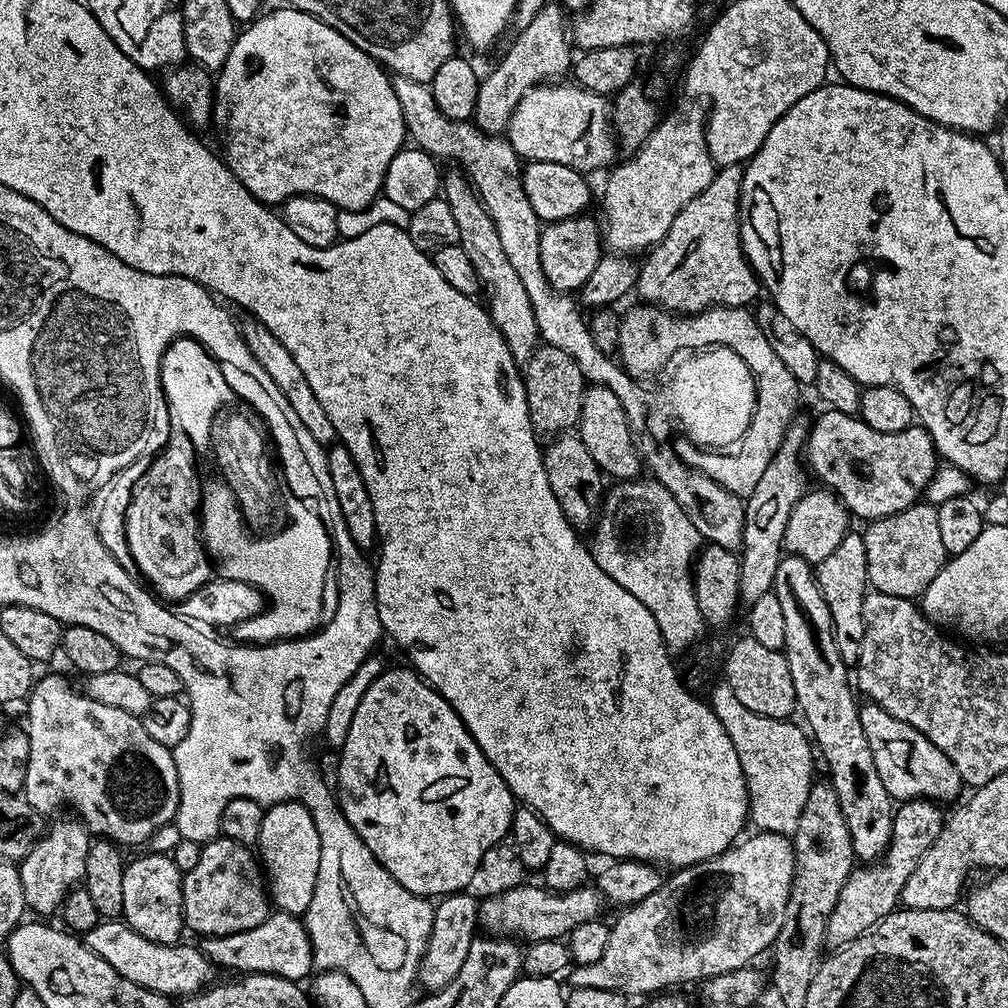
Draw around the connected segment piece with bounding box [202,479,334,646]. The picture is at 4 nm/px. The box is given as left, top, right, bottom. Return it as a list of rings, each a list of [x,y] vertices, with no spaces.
[[[220,480],[209,484],[207,481],[202,488],[202,543],[223,579],[256,587],[267,600],[264,611],[243,621],[236,636],[249,645],[263,646],[315,633],[322,624],[324,587],[330,584],[330,569],[334,564],[332,538],[322,518],[311,507],[296,506],[300,508],[293,510],[292,521],[281,532],[255,536],[244,525],[245,513],[235,492]]]

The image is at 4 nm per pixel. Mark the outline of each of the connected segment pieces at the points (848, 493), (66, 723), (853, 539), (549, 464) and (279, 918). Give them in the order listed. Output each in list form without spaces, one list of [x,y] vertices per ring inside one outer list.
[[[824,410],[816,421],[811,421],[811,475],[815,479],[817,476],[825,489],[835,492],[853,517],[861,516],[864,522],[898,514],[917,503],[925,495],[937,467],[936,447],[922,426],[882,434],[870,430],[870,426],[856,416],[831,410]]]
[[[44,676],[35,681],[27,697],[30,762],[26,766],[23,798],[34,810],[51,814],[59,808],[73,808],[93,837],[112,841],[117,846],[144,844],[159,828],[173,823],[180,806],[178,766],[174,766],[172,749],[154,742],[146,734],[141,717],[126,714],[118,706],[106,706],[83,691],[72,688],[64,676]]]
[[[856,530],[849,531],[848,535],[838,542],[838,550],[830,554],[820,564],[815,565],[817,586],[821,590],[822,598],[829,606],[830,616],[833,618],[834,638],[838,646],[838,654],[847,666],[856,666],[860,663],[860,645],[864,642],[866,622],[862,614],[862,606],[866,594],[870,590],[868,583],[868,567],[866,566],[866,542],[863,535]]]
[[[560,434],[553,440],[556,441],[542,452],[550,490],[554,490],[554,498],[558,498],[558,506],[562,506],[562,514],[566,514],[573,528],[591,529],[601,515],[606,497],[606,477],[579,435]]]
[[[279,910],[273,911],[262,923],[250,930],[226,936],[203,937],[198,947],[217,969],[233,968],[236,974],[266,974],[300,982],[314,968],[308,927],[301,917]]]

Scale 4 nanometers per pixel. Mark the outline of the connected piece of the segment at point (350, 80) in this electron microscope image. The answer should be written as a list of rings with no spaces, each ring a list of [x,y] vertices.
[[[289,6],[277,7],[276,11],[272,13],[257,16],[256,19],[251,21],[251,23],[249,23],[245,28],[248,29],[246,29],[245,32],[243,29],[243,31],[237,35],[234,46],[226,58],[226,62],[220,67],[218,75],[214,80],[214,107],[212,109],[212,118],[215,127],[220,127],[220,144],[224,147],[224,152],[222,151],[222,159],[224,163],[228,165],[228,169],[230,169],[230,171],[240,179],[240,184],[242,186],[246,186],[246,190],[250,190],[250,194],[255,198],[255,200],[261,200],[263,204],[267,204],[269,206],[283,205],[284,201],[289,200],[292,196],[317,196],[326,202],[335,204],[337,209],[340,210],[362,210],[366,206],[370,206],[381,195],[384,187],[384,179],[387,176],[388,164],[396,155],[399,154],[400,150],[403,149],[406,144],[406,131],[404,127],[402,106],[399,105],[398,96],[395,94],[395,88],[392,85],[393,77],[389,75],[385,67],[379,61],[370,54],[363,52],[354,42],[348,40],[347,37],[345,37],[338,29],[332,28],[330,25],[319,20],[316,16],[312,16],[310,13],[300,12],[296,8],[291,8]]]

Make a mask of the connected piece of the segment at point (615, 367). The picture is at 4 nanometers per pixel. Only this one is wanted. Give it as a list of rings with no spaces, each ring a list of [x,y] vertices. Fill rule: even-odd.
[[[456,120],[454,130],[458,132],[452,138],[452,152],[458,152],[454,162],[463,168],[490,214],[495,230],[498,231],[498,238],[501,239],[502,250],[530,295],[541,341],[570,354],[578,363],[585,381],[597,387],[608,388],[622,403],[626,414],[632,414],[636,408],[642,412],[650,412],[652,403],[658,400],[657,395],[640,385],[643,383],[624,371],[611,355],[596,347],[589,323],[580,314],[582,310],[579,303],[569,293],[557,291],[546,278],[540,252],[542,221],[537,218],[530,200],[526,198],[520,178],[522,162],[512,144],[501,135],[482,131],[473,121]]]

